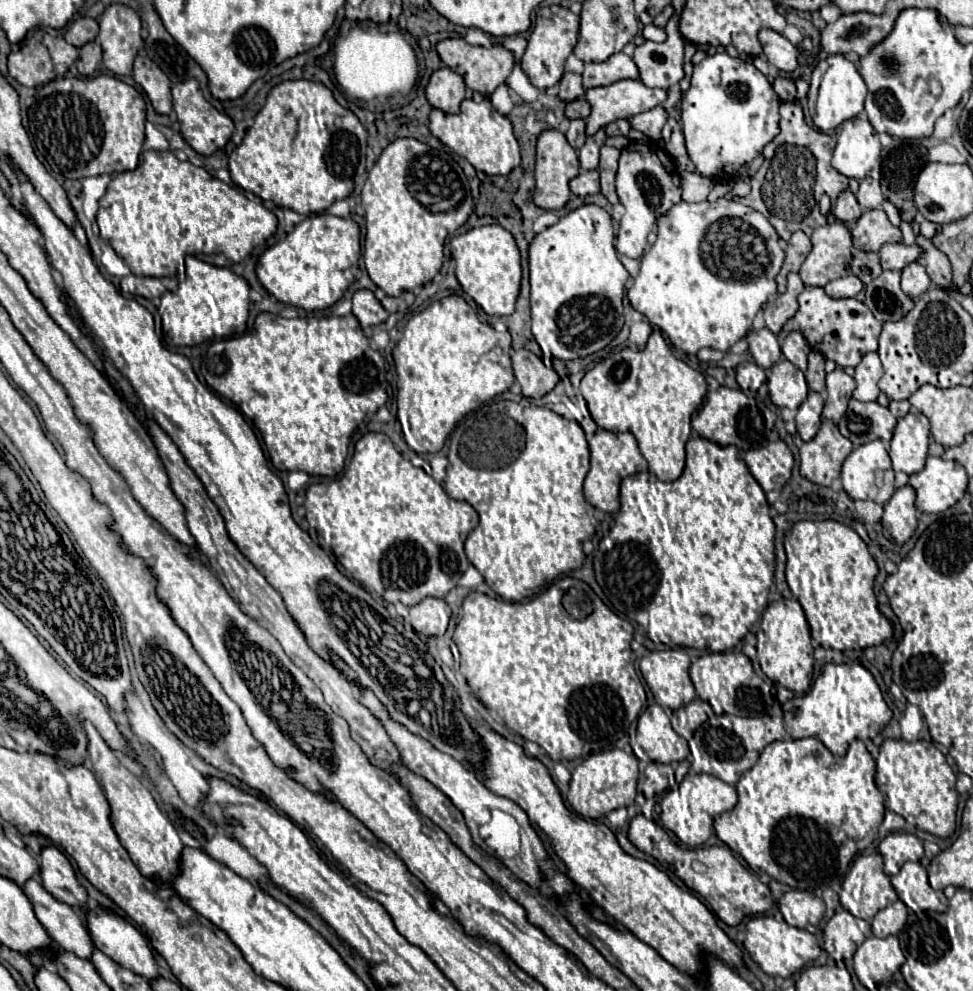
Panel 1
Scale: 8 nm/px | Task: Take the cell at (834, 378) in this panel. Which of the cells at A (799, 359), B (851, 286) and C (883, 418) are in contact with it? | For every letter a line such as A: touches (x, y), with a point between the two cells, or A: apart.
A: apart
B: apart
C: touches (845, 412)

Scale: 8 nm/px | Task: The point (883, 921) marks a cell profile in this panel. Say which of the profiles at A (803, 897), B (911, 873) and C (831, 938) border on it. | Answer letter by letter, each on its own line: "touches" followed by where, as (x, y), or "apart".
A: apart
B: touches (903, 902)
C: touches (871, 928)

